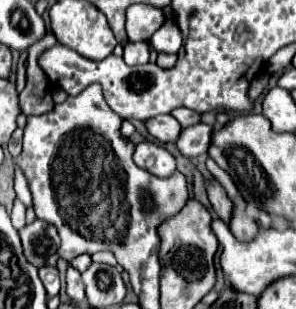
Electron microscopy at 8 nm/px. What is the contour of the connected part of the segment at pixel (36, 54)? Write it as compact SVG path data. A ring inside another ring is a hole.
M48 29L46 37L42 41L38 41L36 45L32 45L32 49L28 51L26 87L18 95L20 113L24 113L24 115L40 115L40 113L46 113L46 111L50 111L54 107L50 87L48 87L48 77L42 73L42 67L38 65L38 59L42 55L42 51L54 47L56 43L58 41L56 41L54 33Z

